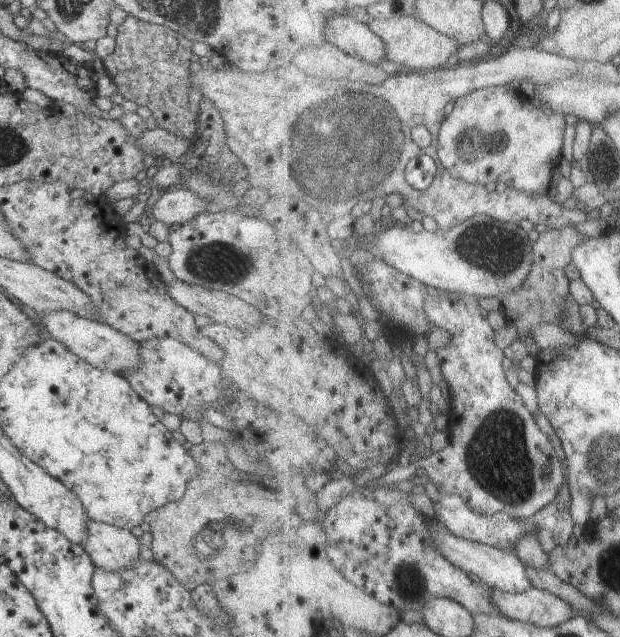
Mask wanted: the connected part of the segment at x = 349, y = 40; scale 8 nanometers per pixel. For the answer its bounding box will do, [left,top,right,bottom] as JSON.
[327,16,391,64]

